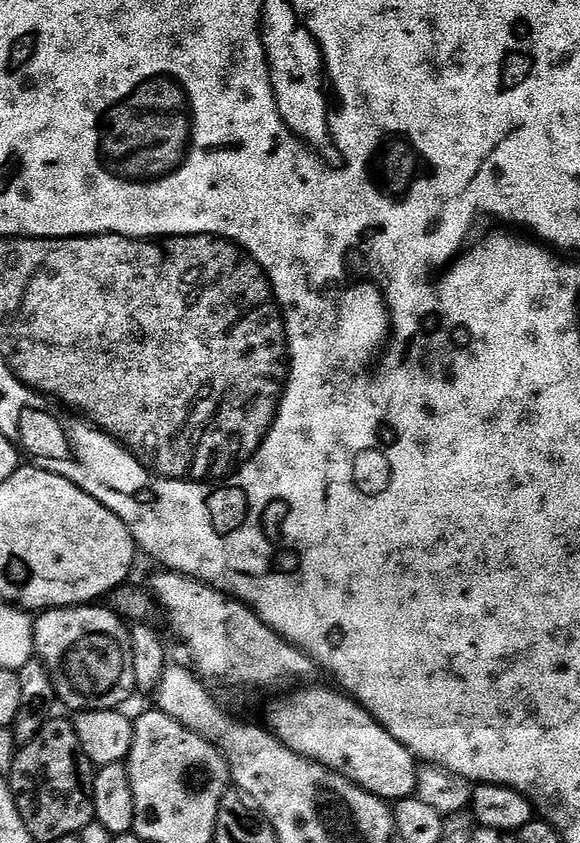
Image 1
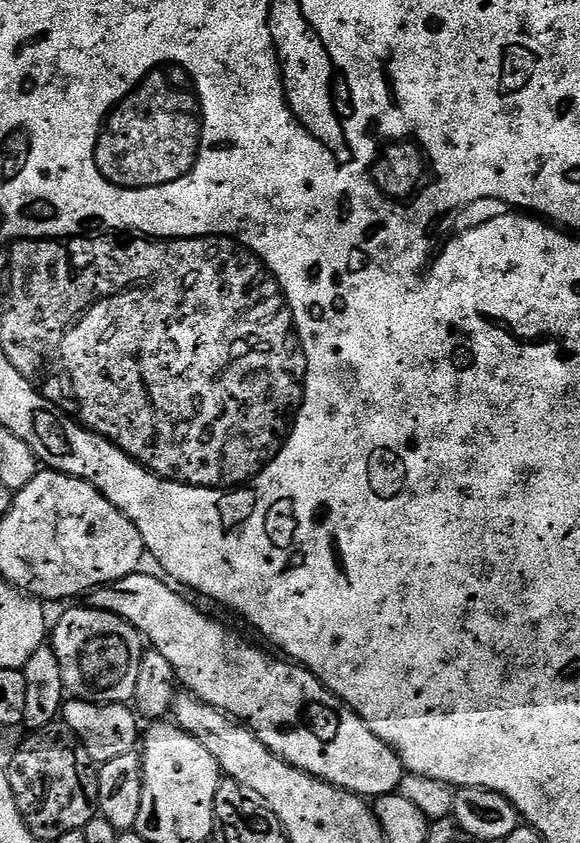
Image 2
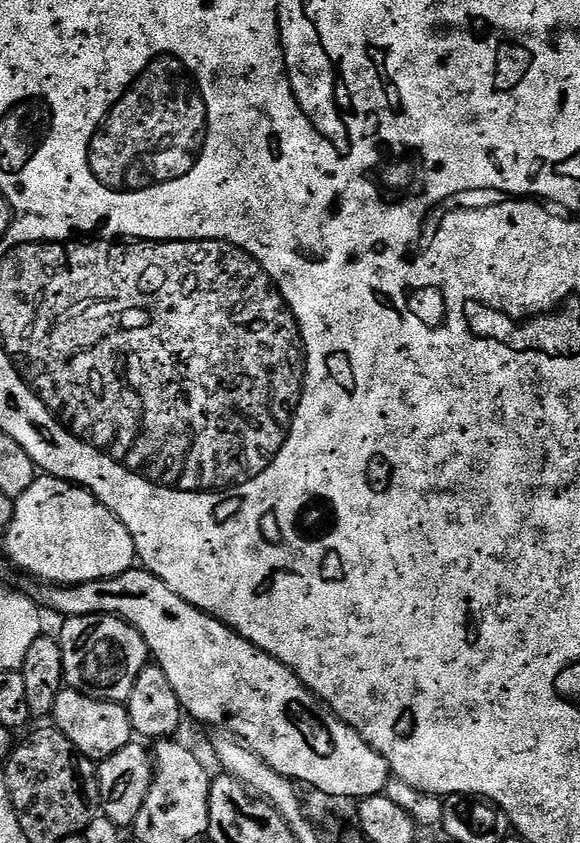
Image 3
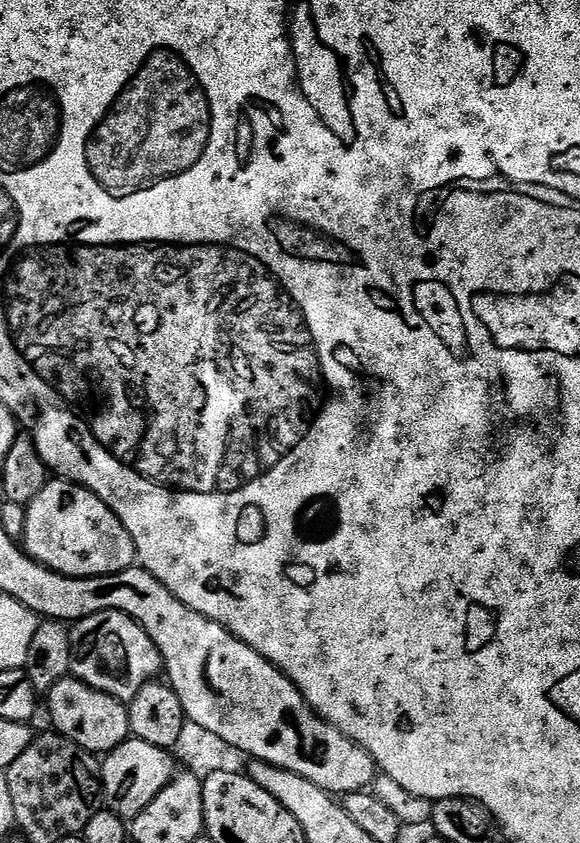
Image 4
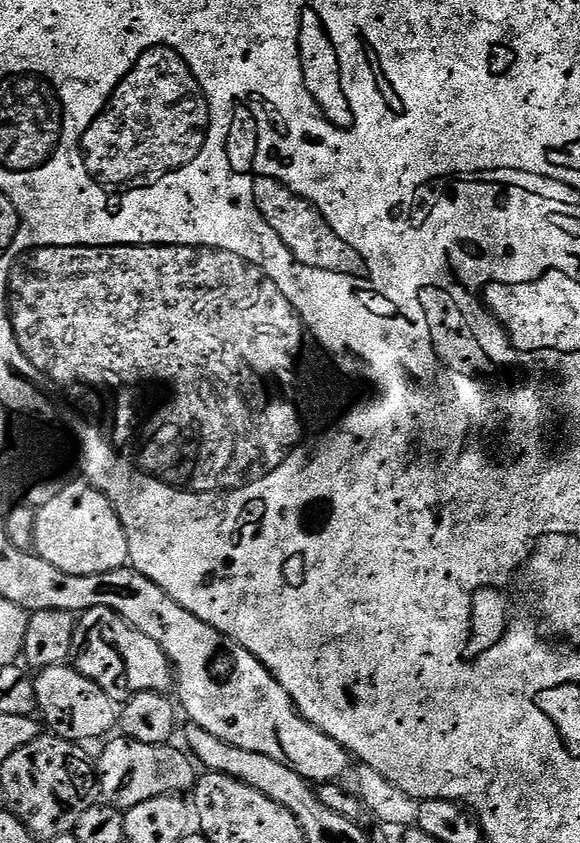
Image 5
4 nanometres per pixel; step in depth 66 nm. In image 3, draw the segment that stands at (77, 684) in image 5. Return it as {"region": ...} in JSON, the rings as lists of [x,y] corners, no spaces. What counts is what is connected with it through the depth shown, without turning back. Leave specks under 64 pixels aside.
{"region":[[[67,686],[60,689],[52,707],[51,719],[54,721],[54,727],[66,734],[66,738],[74,742],[74,746],[83,756],[89,756],[94,762],[103,762],[118,754],[118,750],[122,750],[134,740],[130,714],[123,703],[99,700]]]}

